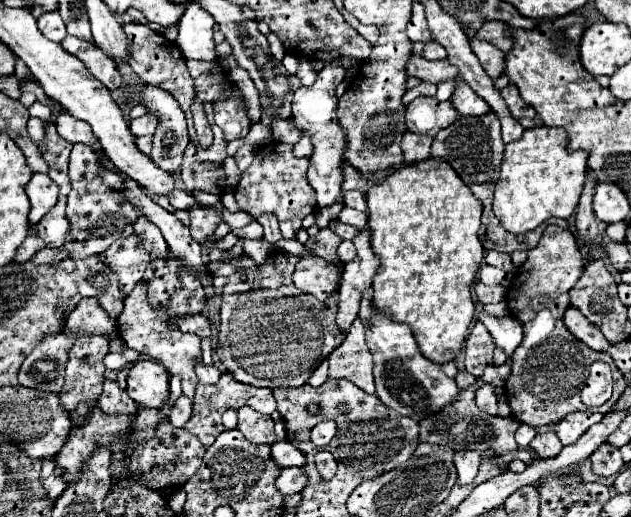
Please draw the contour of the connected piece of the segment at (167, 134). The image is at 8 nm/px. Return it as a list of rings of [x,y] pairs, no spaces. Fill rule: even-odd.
[[[138,83],[132,89],[136,93],[136,99],[134,101],[140,103],[140,105],[144,105],[146,111],[150,111],[158,119],[156,133],[154,133],[154,147],[152,147],[152,153],[150,153],[152,161],[160,169],[164,169],[168,173],[176,173],[180,169],[182,153],[184,153],[184,149],[188,145],[188,131],[186,131],[186,119],[184,119],[182,109],[178,107],[176,99],[172,95],[164,93],[164,89],[160,89],[160,87],[152,87],[148,83]]]

